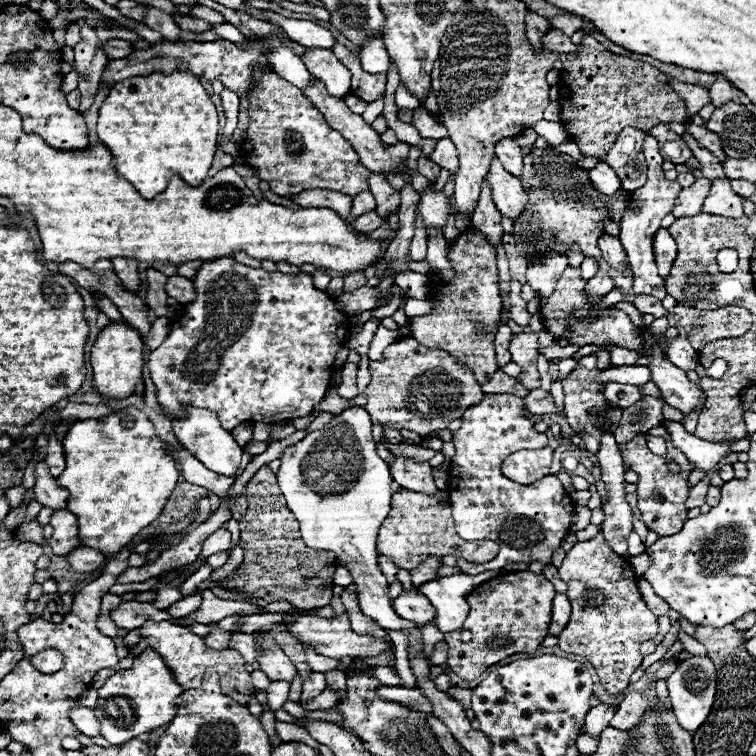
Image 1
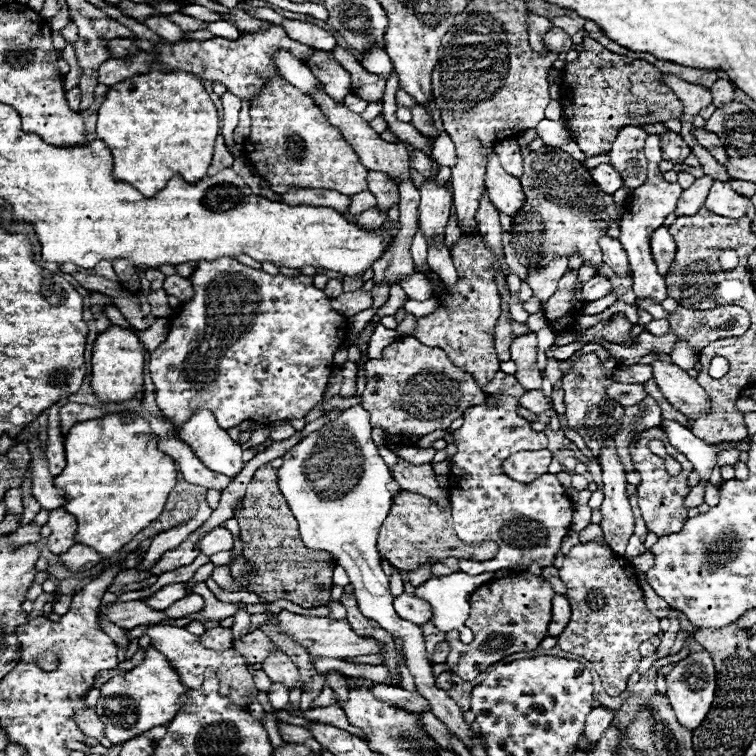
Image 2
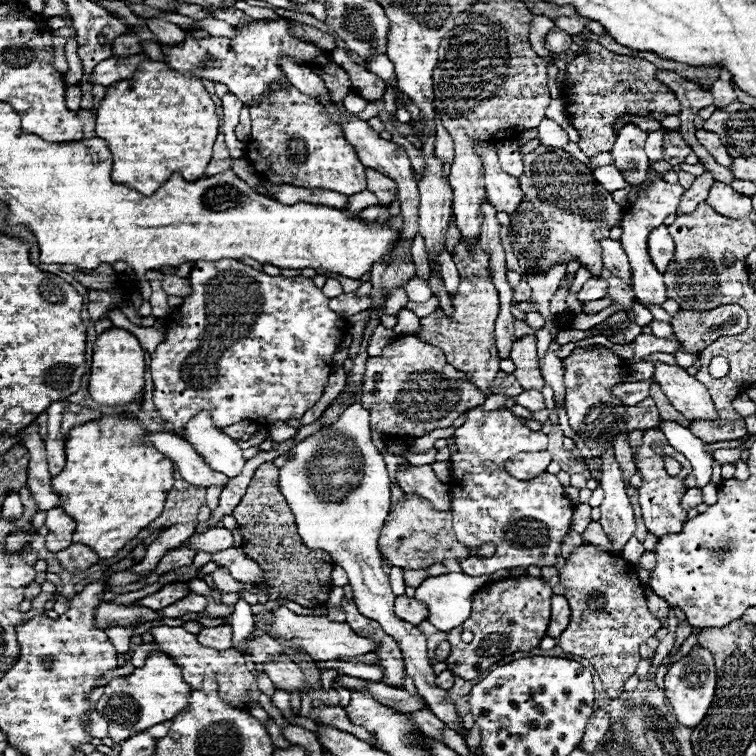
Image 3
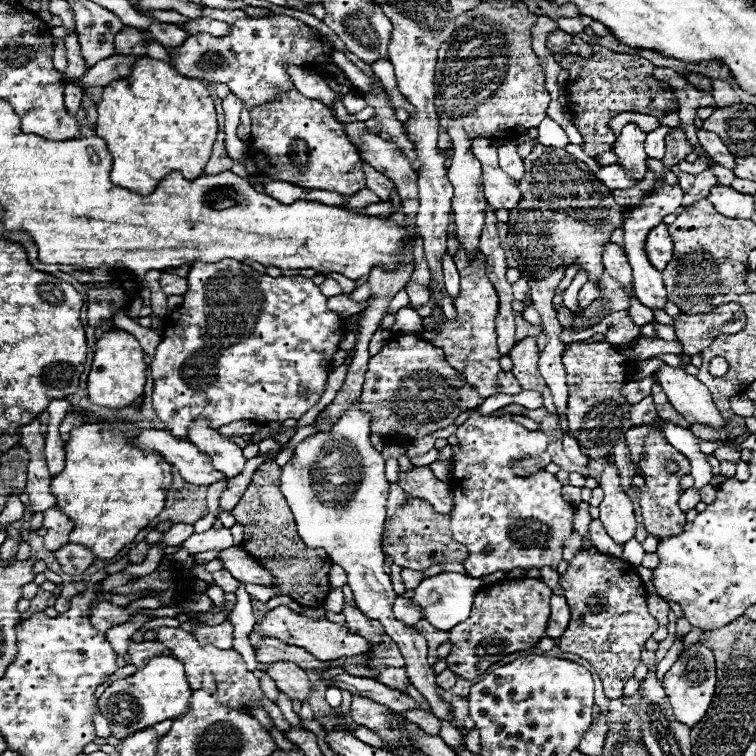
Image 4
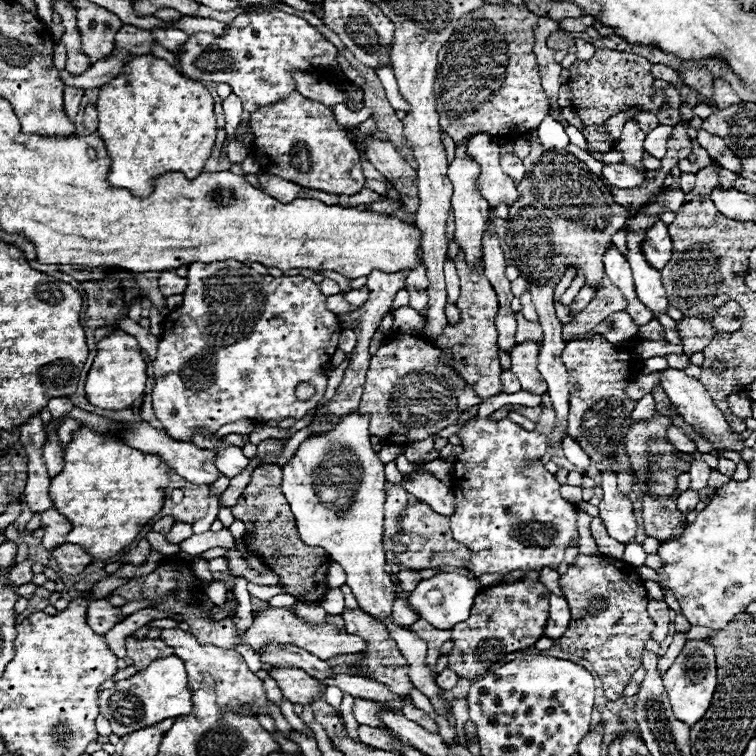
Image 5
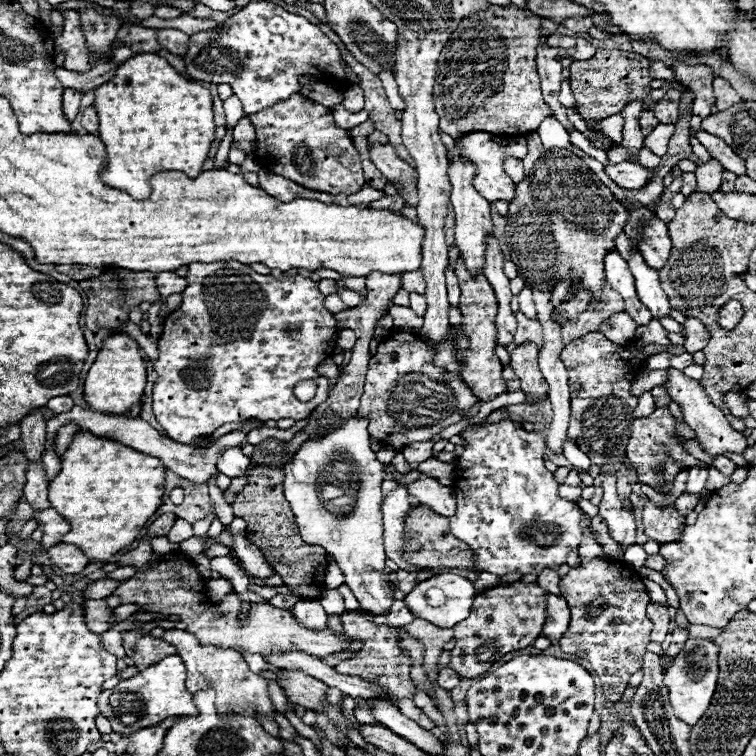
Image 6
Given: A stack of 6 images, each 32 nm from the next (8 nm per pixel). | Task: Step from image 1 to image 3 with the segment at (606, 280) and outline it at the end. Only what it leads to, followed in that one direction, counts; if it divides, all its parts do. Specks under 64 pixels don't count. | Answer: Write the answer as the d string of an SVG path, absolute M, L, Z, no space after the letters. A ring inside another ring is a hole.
M590 278L590 280L582 286L582 290L580 290L580 294L578 294L578 300L582 302L582 306L586 306L586 302L604 298L604 296L606 296L606 286L608 286L608 284L606 284L602 278Z

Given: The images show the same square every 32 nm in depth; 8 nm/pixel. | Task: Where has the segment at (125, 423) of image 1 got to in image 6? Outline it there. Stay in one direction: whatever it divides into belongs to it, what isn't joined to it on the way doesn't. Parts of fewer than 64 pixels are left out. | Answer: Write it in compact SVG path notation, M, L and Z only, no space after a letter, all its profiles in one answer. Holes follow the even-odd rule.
M76 432L70 448L62 456L62 470L48 486L48 500L56 512L60 512L70 522L70 532L64 534L62 542L76 544L90 560L110 560L116 552L130 546L148 518L160 508L164 496L166 468L160 460L132 450L108 438L94 436L90 432Z

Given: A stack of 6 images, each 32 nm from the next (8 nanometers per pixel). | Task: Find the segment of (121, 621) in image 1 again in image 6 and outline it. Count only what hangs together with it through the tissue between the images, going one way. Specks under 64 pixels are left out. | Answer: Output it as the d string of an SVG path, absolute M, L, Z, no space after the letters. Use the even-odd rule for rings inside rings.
M86 600L84 602L84 622L94 634L110 630L112 610L106 606L106 600Z

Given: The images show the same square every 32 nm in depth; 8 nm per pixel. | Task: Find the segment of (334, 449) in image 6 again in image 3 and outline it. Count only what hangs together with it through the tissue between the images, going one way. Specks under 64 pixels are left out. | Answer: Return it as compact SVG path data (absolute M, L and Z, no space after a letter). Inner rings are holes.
M358 402L348 406L330 428L318 430L316 434L298 442L290 450L288 462L280 468L280 492L286 496L288 506L296 516L302 542L308 548L326 550L334 564L346 570L358 610L370 620L380 622L384 632L398 642L406 662L406 672L412 676L418 694L428 702L430 712L464 736L466 728L458 722L452 700L446 698L446 690L434 684L436 674L428 662L426 640L422 632L394 616L396 596L392 594L390 580L382 570L384 558L378 550L380 530L390 506L390 486L392 482L386 474L384 456L370 440L370 414Z

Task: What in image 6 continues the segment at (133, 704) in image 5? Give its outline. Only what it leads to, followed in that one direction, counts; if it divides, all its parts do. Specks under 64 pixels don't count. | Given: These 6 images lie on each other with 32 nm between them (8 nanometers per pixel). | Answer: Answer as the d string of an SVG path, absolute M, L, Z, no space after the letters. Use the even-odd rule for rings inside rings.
M172 654L164 660L152 664L150 668L138 672L136 676L118 682L116 688L104 690L100 694L100 712L112 720L112 730L120 734L132 734L148 726L156 726L170 716L196 716L196 706L192 702L192 694L184 686L186 668L180 656ZM138 716L138 718L130 718Z

